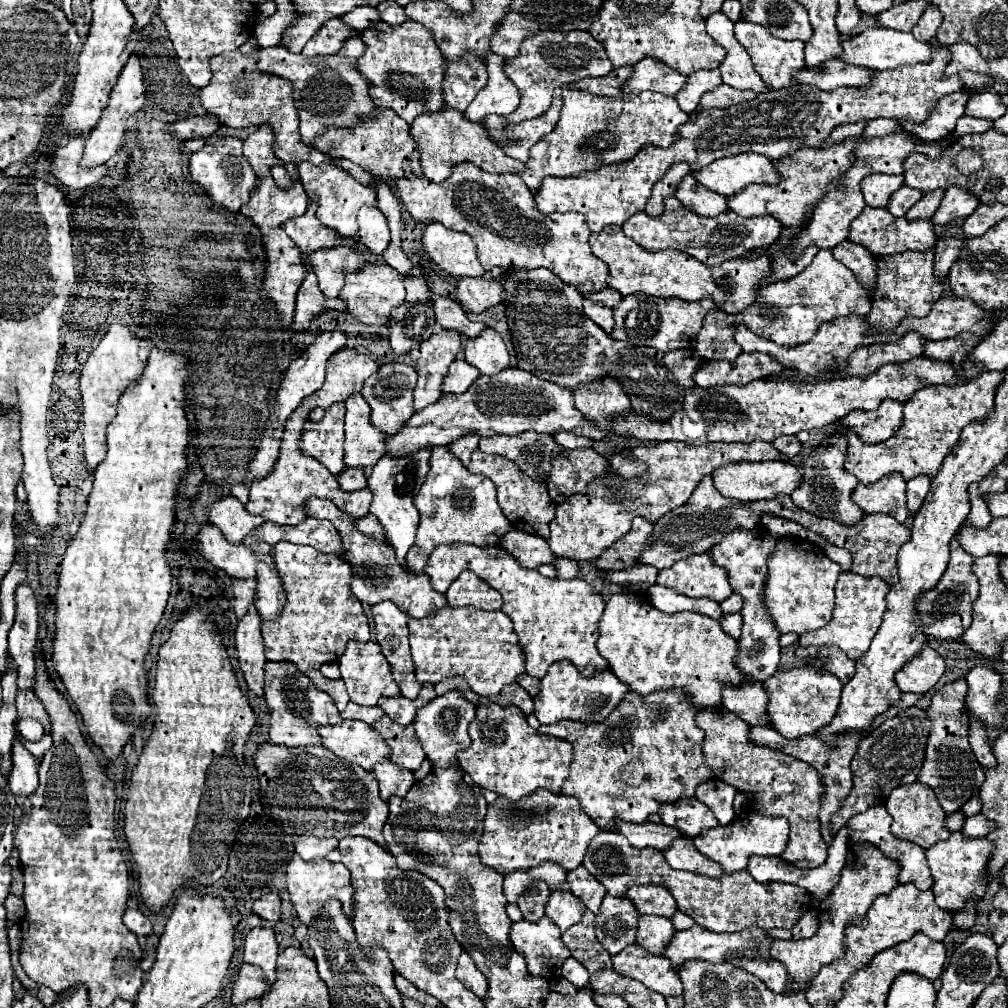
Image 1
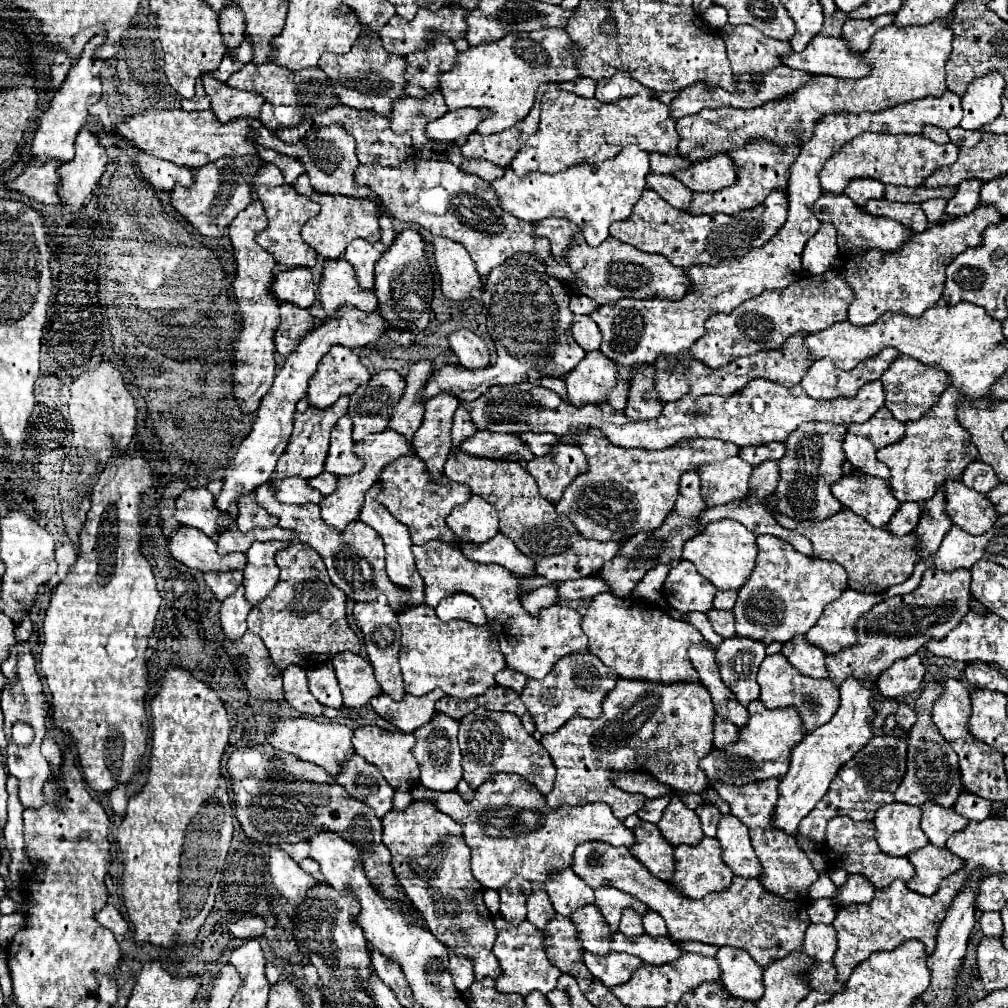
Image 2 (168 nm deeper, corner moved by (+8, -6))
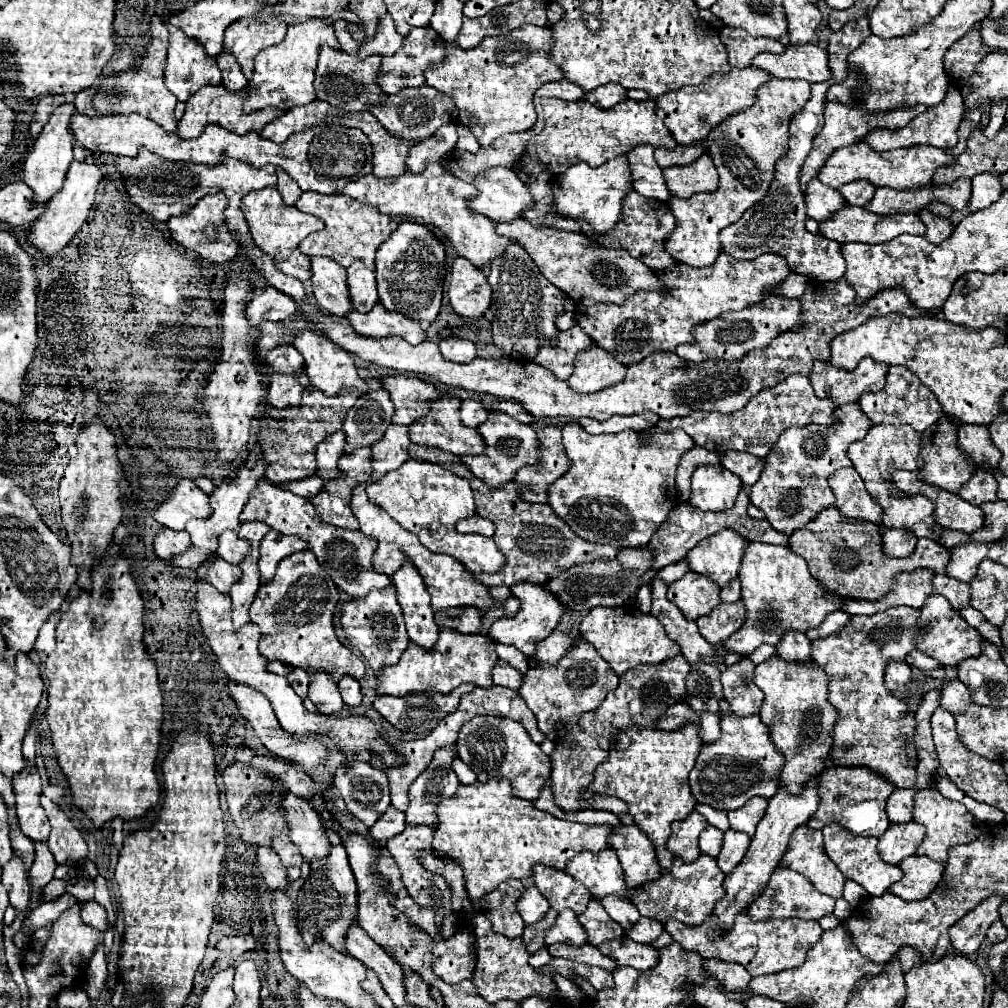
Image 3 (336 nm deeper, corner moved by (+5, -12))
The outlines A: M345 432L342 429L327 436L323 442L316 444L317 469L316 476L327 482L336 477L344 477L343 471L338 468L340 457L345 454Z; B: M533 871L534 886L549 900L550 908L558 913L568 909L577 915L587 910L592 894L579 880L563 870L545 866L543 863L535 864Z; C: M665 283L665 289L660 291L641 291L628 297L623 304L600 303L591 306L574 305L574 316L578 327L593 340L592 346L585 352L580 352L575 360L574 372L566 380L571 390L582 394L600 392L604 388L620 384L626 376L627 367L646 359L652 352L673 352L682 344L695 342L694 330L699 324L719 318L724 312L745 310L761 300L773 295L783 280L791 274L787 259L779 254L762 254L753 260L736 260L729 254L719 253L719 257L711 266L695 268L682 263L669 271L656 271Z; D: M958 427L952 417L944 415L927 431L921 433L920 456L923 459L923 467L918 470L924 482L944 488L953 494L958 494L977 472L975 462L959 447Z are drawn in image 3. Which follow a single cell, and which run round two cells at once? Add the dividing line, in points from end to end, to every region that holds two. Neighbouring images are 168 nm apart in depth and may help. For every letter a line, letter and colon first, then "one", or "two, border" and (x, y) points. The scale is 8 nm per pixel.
A: one
B: one
C: two, border (593, 343), (597, 343), (606, 349), (626, 367)
D: one

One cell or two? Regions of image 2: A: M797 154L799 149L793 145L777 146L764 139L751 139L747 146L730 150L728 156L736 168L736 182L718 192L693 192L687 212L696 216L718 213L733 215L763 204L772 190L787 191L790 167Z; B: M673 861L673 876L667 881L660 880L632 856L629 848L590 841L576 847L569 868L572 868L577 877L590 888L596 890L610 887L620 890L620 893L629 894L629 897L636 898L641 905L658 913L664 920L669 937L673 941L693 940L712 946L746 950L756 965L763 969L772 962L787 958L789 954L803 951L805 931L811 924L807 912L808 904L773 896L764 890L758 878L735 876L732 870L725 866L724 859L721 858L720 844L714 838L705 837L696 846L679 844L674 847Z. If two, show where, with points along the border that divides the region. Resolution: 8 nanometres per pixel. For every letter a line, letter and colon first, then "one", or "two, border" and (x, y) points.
A: one
B: two, border (734, 875), (726, 889), (710, 892), (698, 900), (691, 900), (682, 896), (667, 881)

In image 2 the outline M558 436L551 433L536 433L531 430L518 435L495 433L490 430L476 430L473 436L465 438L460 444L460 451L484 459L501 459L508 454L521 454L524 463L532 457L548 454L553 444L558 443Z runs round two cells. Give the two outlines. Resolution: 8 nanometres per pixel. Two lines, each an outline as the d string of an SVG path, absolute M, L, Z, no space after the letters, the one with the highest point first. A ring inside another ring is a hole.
M476 430L473 436L465 438L459 449L465 454L491 460L520 453L521 461L524 463L533 457L517 435L495 433L490 430Z
M531 430L521 432L517 435L525 448L533 457L542 457L548 454L553 444L558 443L558 436L551 433L536 433Z

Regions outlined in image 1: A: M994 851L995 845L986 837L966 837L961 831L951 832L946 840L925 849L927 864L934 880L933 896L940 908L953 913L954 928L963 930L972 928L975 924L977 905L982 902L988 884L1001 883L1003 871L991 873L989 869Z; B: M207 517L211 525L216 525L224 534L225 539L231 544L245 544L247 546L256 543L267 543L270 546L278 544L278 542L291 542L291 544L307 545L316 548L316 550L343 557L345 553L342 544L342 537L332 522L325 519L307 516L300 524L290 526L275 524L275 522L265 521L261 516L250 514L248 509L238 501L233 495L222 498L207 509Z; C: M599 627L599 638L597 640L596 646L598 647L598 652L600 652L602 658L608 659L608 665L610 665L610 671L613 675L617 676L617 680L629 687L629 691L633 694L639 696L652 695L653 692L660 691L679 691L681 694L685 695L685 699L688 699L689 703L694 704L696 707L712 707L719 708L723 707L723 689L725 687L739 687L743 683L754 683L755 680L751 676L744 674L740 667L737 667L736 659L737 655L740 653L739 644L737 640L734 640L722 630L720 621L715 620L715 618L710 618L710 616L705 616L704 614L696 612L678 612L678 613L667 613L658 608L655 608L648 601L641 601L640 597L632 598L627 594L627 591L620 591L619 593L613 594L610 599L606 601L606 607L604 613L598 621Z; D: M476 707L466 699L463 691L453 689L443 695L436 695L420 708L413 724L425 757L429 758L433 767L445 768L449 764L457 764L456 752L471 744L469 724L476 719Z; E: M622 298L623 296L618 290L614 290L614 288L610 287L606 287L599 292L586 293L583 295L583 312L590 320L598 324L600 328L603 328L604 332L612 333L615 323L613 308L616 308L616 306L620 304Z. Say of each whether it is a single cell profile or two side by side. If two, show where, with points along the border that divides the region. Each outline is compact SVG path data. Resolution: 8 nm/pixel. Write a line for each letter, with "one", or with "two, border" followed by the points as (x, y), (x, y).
A: two, border (977, 904), (969, 902), (953, 915)
B: two, border (265, 522), (258, 528), (252, 529), (243, 538), (243, 542)
C: one
D: one
E: two, border (583, 297), (600, 301), (612, 309)

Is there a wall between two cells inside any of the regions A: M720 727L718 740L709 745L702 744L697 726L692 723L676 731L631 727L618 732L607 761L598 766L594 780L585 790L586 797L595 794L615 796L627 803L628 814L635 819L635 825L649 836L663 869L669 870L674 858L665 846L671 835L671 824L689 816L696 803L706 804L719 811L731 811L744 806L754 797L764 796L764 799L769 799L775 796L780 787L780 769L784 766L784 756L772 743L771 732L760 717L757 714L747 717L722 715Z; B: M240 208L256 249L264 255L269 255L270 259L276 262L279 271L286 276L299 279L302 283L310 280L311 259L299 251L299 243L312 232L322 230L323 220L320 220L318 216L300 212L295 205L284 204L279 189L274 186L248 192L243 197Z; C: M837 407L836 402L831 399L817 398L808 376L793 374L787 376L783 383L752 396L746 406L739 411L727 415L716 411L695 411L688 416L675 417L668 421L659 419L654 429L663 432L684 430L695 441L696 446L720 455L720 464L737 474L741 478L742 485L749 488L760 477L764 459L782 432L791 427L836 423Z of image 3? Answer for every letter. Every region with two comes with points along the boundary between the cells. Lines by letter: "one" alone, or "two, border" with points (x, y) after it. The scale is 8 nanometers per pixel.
A: two, border (702, 744), (687, 777), (690, 792), (696, 802)
B: one
C: two, border (720, 455), (728, 450), (741, 450), (763, 459)

